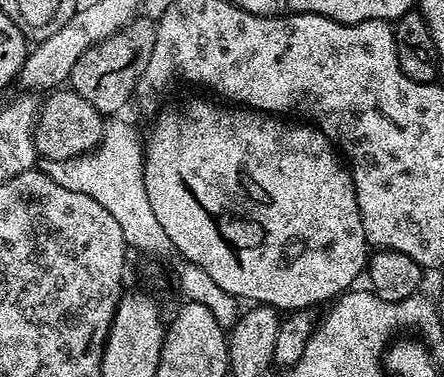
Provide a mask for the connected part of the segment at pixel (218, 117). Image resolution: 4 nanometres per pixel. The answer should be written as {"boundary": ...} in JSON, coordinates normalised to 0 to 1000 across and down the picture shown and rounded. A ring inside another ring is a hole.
{"boundary":[[[419,271],[412,281],[383,281],[376,292],[358,289],[345,305],[347,326],[338,334],[338,358],[327,358],[324,366],[324,438],[320,454],[324,456],[324,499],[333,499],[333,541],[342,541],[342,565],[349,568],[351,584],[360,592],[360,605],[369,605],[369,615],[378,615],[378,637],[385,655],[419,682],[417,692],[432,706],[448,706],[459,711],[459,721],[468,721],[468,732],[477,732],[477,743],[486,743],[486,753],[495,753],[495,764],[505,764],[505,775],[514,775],[529,796],[547,796],[556,790],[556,804],[588,806],[592,812],[615,812],[628,828],[660,828],[667,822],[694,822],[700,817],[716,817],[723,801],[741,804],[745,796],[759,793],[764,785],[779,777],[800,756],[797,748],[806,735],[818,735],[820,719],[829,706],[829,655],[824,647],[824,629],[820,626],[820,594],[811,573],[811,552],[802,531],[802,509],[797,507],[795,469],[775,438],[773,422],[766,416],[764,401],[757,395],[752,379],[730,363],[725,347],[698,329],[671,329],[680,334],[660,334],[660,321],[637,318],[633,310],[597,297],[583,297],[570,286],[529,286],[518,276],[500,276],[509,281],[489,281],[482,271]]]}

